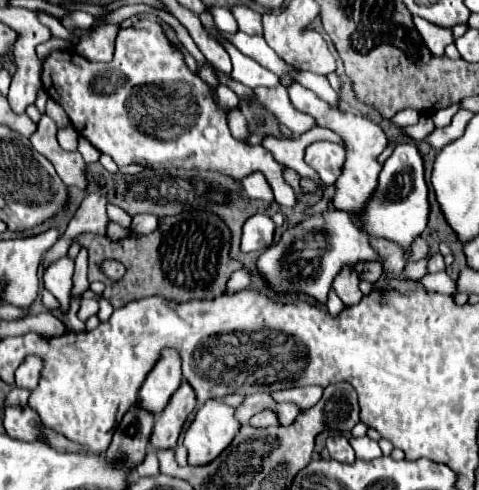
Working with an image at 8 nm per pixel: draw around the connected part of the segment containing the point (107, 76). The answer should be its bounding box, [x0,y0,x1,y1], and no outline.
[42,21,256,177]

